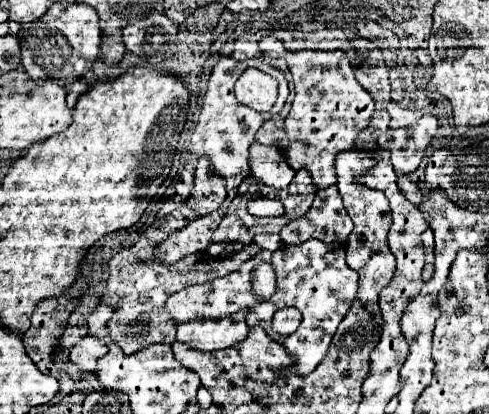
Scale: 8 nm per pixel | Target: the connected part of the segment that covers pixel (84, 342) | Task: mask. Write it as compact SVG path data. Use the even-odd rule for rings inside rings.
M82 337L78 345L74 345L70 349L70 361L74 365L78 365L82 371L96 371L96 359L106 355L108 351L108 345L102 343L100 339L96 337Z

